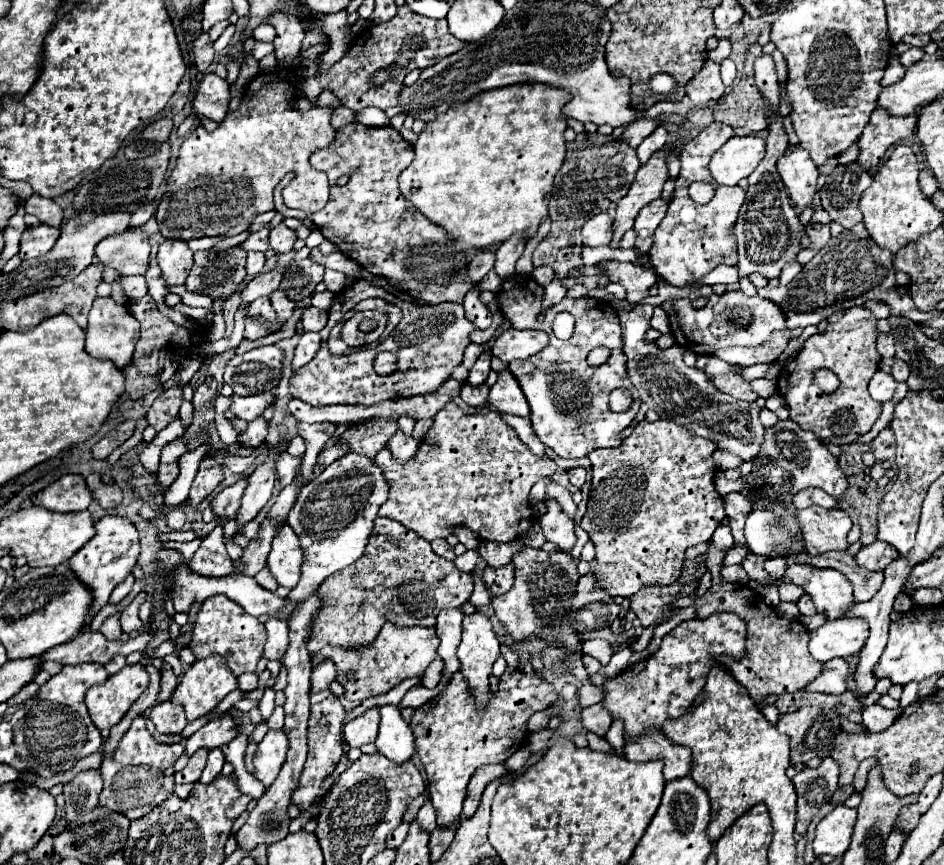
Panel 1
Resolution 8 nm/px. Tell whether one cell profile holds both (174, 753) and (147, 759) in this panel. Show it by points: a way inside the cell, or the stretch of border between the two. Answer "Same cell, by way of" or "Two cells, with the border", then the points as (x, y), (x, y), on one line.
Same cell, by way of (161, 755)

